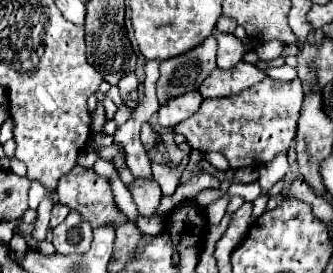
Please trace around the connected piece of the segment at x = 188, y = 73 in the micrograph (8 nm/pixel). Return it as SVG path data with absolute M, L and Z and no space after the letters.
M209 35L201 45L193 47L189 53L165 59L161 63L161 77L157 81L159 105L165 105L169 99L179 97L189 91L197 91L199 85L217 69L215 63L217 41Z

